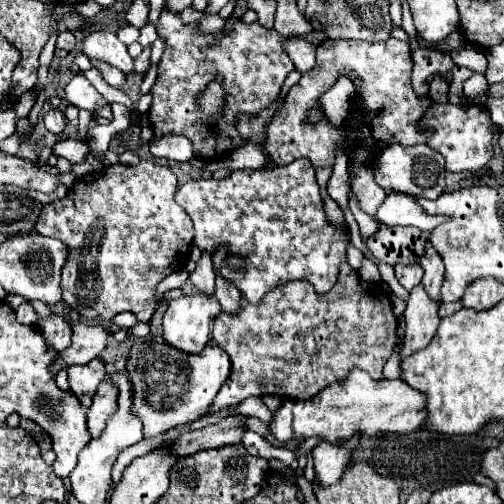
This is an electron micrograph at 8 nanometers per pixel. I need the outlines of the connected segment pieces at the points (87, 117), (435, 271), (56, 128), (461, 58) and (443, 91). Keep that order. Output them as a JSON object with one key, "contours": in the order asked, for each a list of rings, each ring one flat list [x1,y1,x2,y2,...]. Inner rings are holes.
{"contours":[[[86,109,79,110,79,125,78,131,81,139,87,141,87,132,90,121,92,120,92,112]],[[427,245,427,253,421,259,421,267,425,269,425,275,423,275,421,285,425,287,425,291,429,293,429,297,433,301,439,301,441,303,441,281,443,281,445,267,441,263,441,257,437,255,437,251,433,251,431,245]],[[49,109,49,111,45,113,43,121,45,121,47,131,51,131,51,133,55,133,55,135,63,133,63,129,65,129,65,119,63,119,63,113,61,113,59,109]],[[463,43,461,47,457,47,453,53,451,53,455,65,463,65,463,67,469,67,471,71,475,73,485,73,487,71,487,59,485,59,485,53,479,49,479,47,473,47,471,43]],[[433,75,433,81,429,85,429,97,433,101,447,101,447,89,449,89,449,83,445,81,445,77]]]}

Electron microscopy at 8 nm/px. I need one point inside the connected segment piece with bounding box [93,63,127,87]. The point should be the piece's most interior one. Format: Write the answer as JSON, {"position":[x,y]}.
{"position":[115,78]}

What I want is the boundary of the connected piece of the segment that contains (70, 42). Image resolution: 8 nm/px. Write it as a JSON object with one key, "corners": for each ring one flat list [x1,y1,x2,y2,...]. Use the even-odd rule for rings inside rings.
{"corners":[[59,29,57,33,57,47,59,49,65,49,65,51,71,51,75,47,75,35,67,29]]}

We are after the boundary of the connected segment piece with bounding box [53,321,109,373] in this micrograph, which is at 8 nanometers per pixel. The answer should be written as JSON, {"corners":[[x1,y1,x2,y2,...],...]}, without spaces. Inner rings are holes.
{"corners":[[71,323,73,327,73,345,65,351,59,353,57,363,53,365,53,373,57,373,65,365,75,365,75,363,89,363,91,359,99,357,99,353,107,345,107,329,99,325,85,325,85,323]]}

